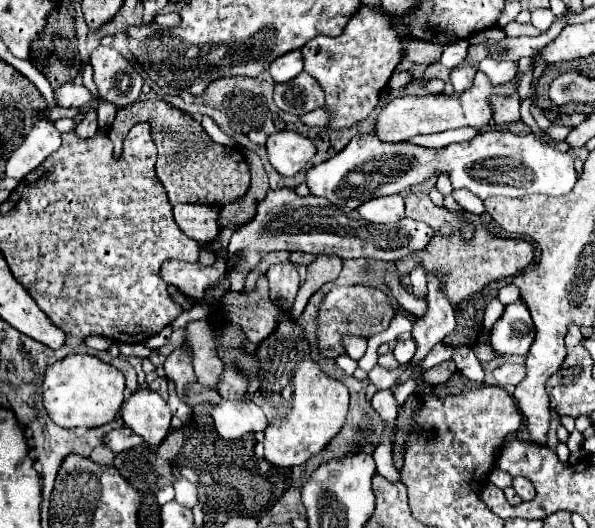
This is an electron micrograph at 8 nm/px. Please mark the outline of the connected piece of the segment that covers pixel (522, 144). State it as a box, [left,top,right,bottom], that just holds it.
[307,130,577,208]

